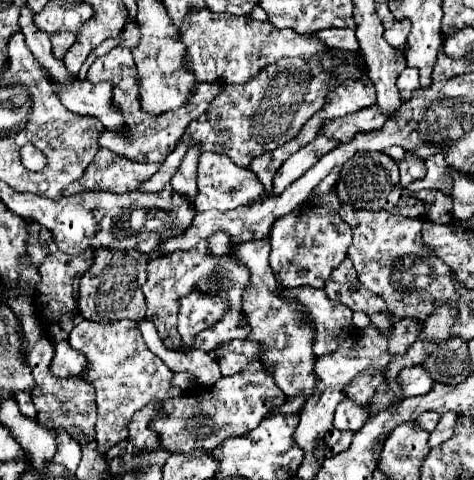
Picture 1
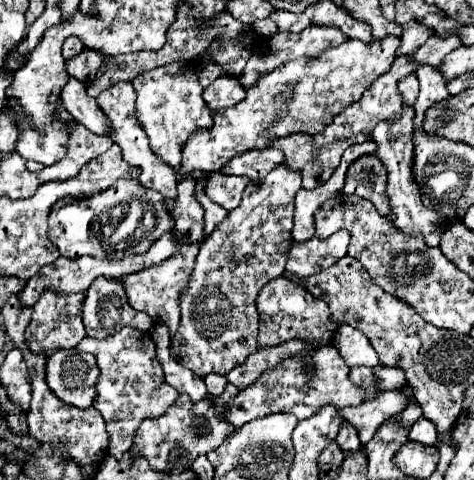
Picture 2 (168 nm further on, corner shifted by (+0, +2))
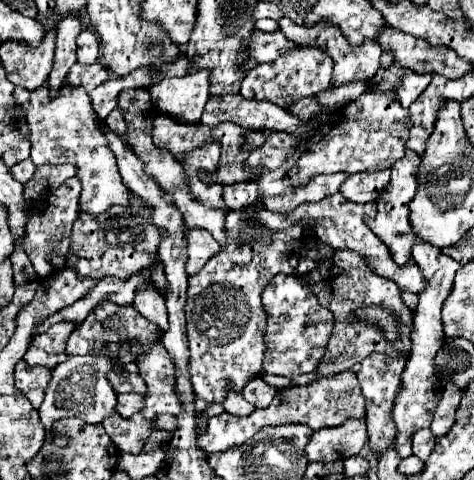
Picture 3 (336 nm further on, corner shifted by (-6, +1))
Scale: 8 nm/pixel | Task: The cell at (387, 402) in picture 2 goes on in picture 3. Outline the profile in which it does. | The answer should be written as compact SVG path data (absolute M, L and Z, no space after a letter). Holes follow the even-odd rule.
M351 418L343 426L323 428L311 436L305 448L307 462L337 462L361 452L367 442L365 420Z

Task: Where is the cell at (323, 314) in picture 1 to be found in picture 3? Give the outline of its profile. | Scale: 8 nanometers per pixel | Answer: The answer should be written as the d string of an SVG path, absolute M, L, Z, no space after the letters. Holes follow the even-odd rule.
M277 274L271 278L263 290L263 308L267 314L263 372L279 374L285 378L315 372L333 330L333 314L319 306L313 290L307 284L301 284L293 274Z

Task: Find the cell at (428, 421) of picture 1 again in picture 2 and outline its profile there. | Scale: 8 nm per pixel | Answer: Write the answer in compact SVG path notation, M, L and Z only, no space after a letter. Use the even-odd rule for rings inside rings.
M421 417L421 421L417 421L417 425L413 425L413 429L409 431L409 439L425 445L433 445L437 443L437 427L433 425L433 421Z

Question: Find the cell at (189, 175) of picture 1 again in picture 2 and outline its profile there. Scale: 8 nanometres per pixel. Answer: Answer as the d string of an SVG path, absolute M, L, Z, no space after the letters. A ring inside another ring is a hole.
M185 177L177 183L177 201L171 209L171 217L175 219L175 231L185 233L189 243L203 239L203 209L201 203L195 201L193 177Z

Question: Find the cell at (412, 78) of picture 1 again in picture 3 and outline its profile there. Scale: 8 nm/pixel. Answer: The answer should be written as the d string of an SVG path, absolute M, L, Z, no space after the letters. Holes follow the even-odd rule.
M391 64L389 68L377 70L377 74L369 80L367 92L395 90L395 98L401 102L401 106L409 108L419 98L419 94L423 94L423 90L429 86L429 82L431 82L429 74L417 74L403 66Z

